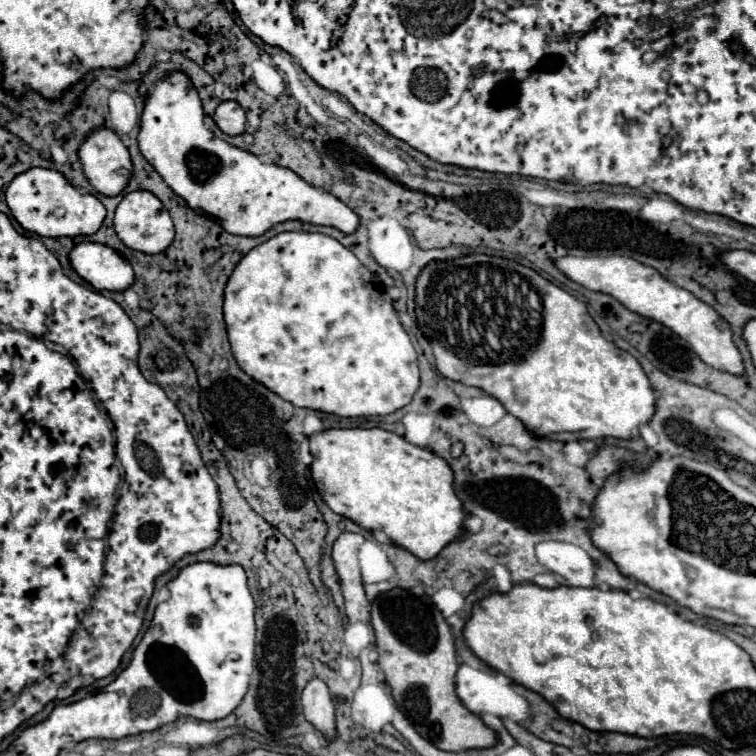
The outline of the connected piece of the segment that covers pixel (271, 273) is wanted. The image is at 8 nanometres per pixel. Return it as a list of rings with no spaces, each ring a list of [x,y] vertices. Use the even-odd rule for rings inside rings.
[[[282,232],[252,248],[228,278],[224,320],[238,366],[294,406],[338,416],[384,416],[406,406],[420,386],[416,350],[382,282],[330,236]]]

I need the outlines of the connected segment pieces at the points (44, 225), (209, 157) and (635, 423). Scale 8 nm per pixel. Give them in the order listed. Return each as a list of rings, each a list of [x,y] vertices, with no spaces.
[[[30,168],[16,176],[4,197],[20,226],[38,236],[88,236],[102,226],[106,217],[106,208],[96,196],[80,194],[62,172],[50,168]]]
[[[170,72],[170,76],[158,80],[158,84],[154,84],[154,88],[150,88],[150,92],[146,94],[146,104],[138,132],[138,146],[142,156],[154,166],[154,170],[162,176],[162,180],[176,194],[180,194],[192,210],[216,218],[226,232],[244,234],[244,236],[262,236],[274,224],[286,220],[302,220],[318,226],[334,226],[344,234],[352,234],[358,228],[358,216],[336,196],[306,184],[298,174],[294,174],[288,168],[262,162],[258,156],[242,148],[230,146],[228,142],[216,138],[210,130],[206,130],[200,96],[184,72]]]
[[[468,254],[468,256],[452,258],[452,260],[432,260],[430,264],[426,264],[422,268],[422,272],[418,274],[418,280],[416,280],[416,322],[418,322],[420,332],[424,336],[430,336],[428,342],[436,356],[436,368],[440,370],[442,376],[446,376],[450,380],[458,380],[462,384],[482,388],[486,394],[500,400],[500,404],[506,408],[506,412],[520,418],[526,424],[526,428],[536,436],[568,442],[568,440],[578,440],[578,438],[580,440],[598,440],[598,438],[612,436],[612,432],[622,432],[622,438],[632,438],[632,436],[638,436],[638,426],[648,424],[648,420],[654,414],[656,398],[654,398],[652,386],[650,386],[642,366],[638,364],[638,360],[632,354],[614,346],[614,342],[606,340],[600,334],[600,328],[588,314],[584,302],[576,300],[572,294],[568,294],[560,286],[552,284],[550,280],[542,278],[538,272],[534,272],[528,266],[522,266],[516,260],[488,256],[488,254]]]

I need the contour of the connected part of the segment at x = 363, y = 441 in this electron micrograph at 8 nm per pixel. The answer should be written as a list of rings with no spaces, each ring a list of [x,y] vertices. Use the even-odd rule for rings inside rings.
[[[330,428],[330,430],[322,430],[322,432],[312,432],[308,436],[310,440],[310,454],[312,454],[312,464],[310,464],[310,474],[312,474],[312,480],[318,488],[318,494],[320,498],[340,516],[356,522],[358,526],[366,528],[366,530],[382,530],[394,544],[410,550],[414,556],[422,558],[422,560],[430,560],[434,558],[446,544],[450,544],[452,540],[460,538],[462,536],[462,522],[464,522],[464,510],[462,510],[462,502],[456,498],[454,490],[452,490],[452,470],[450,466],[446,464],[446,460],[442,460],[440,456],[432,454],[430,450],[426,448],[420,448],[420,446],[414,446],[410,442],[406,442],[402,436],[396,436],[388,430],[382,430],[382,428]]]

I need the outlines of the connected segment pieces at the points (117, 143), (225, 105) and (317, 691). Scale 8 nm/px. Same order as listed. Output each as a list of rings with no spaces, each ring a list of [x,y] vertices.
[[[100,126],[86,136],[86,140],[78,148],[78,158],[80,158],[82,170],[84,170],[84,176],[88,178],[88,182],[104,196],[120,194],[130,180],[132,162],[130,162],[128,148],[122,144],[118,134],[106,126]]]
[[[226,100],[216,108],[214,122],[218,124],[218,128],[224,134],[236,136],[236,134],[242,134],[244,128],[246,128],[246,114],[244,114],[244,110],[242,110],[242,106],[238,102]]]
[[[314,678],[306,684],[302,692],[302,714],[306,720],[324,734],[326,740],[336,738],[336,716],[334,716],[334,702],[330,698],[328,686]]]

